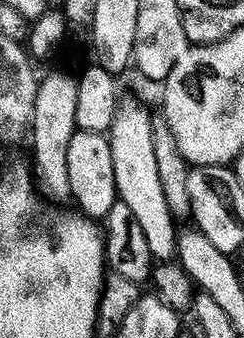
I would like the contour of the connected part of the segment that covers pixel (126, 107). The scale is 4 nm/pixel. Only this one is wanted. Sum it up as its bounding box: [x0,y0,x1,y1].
[106,96,178,261]

